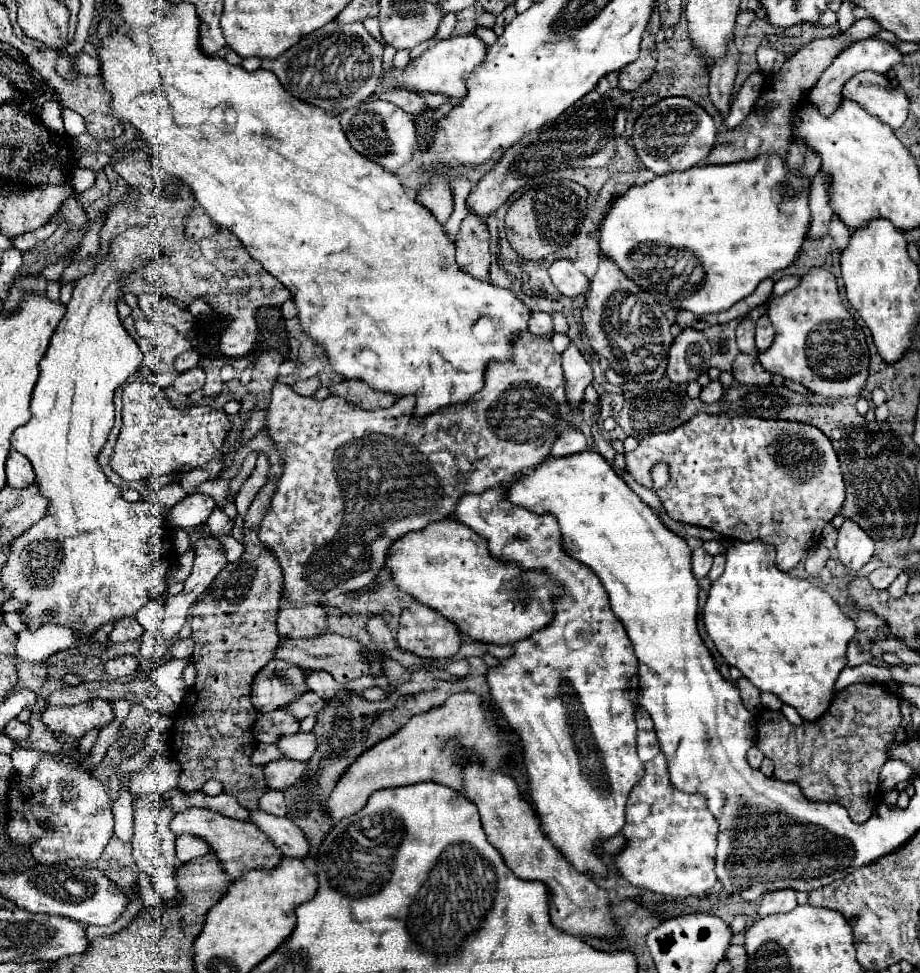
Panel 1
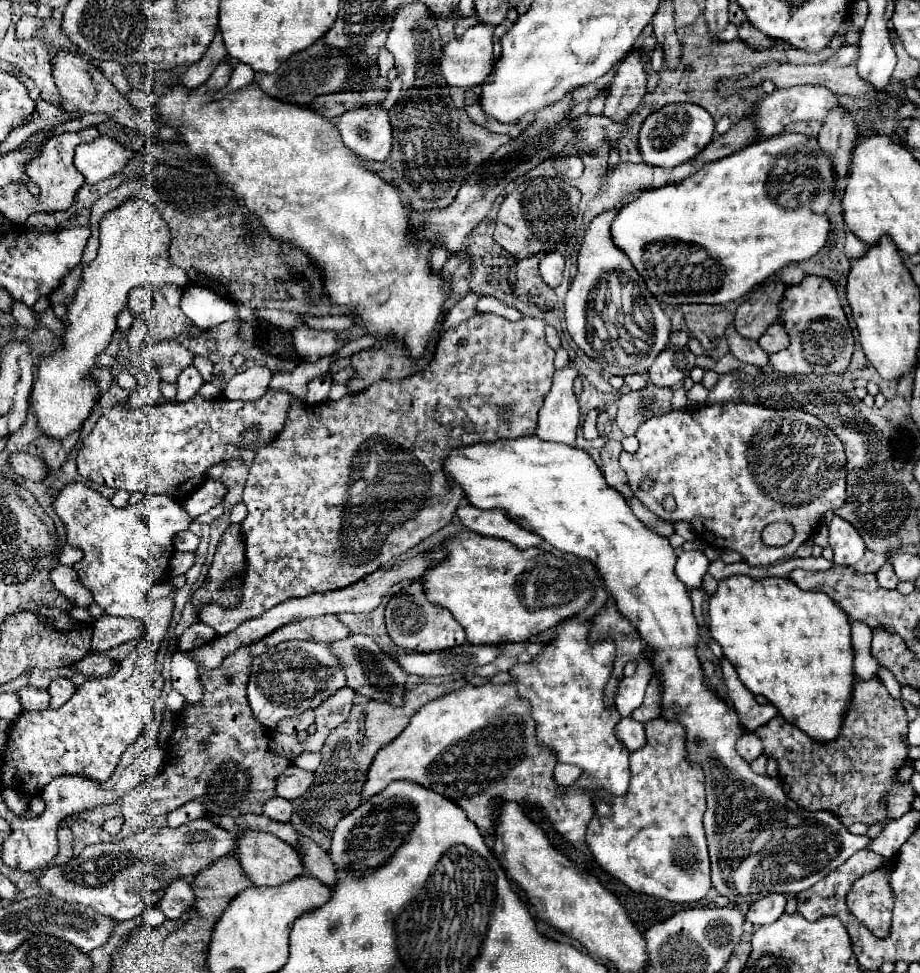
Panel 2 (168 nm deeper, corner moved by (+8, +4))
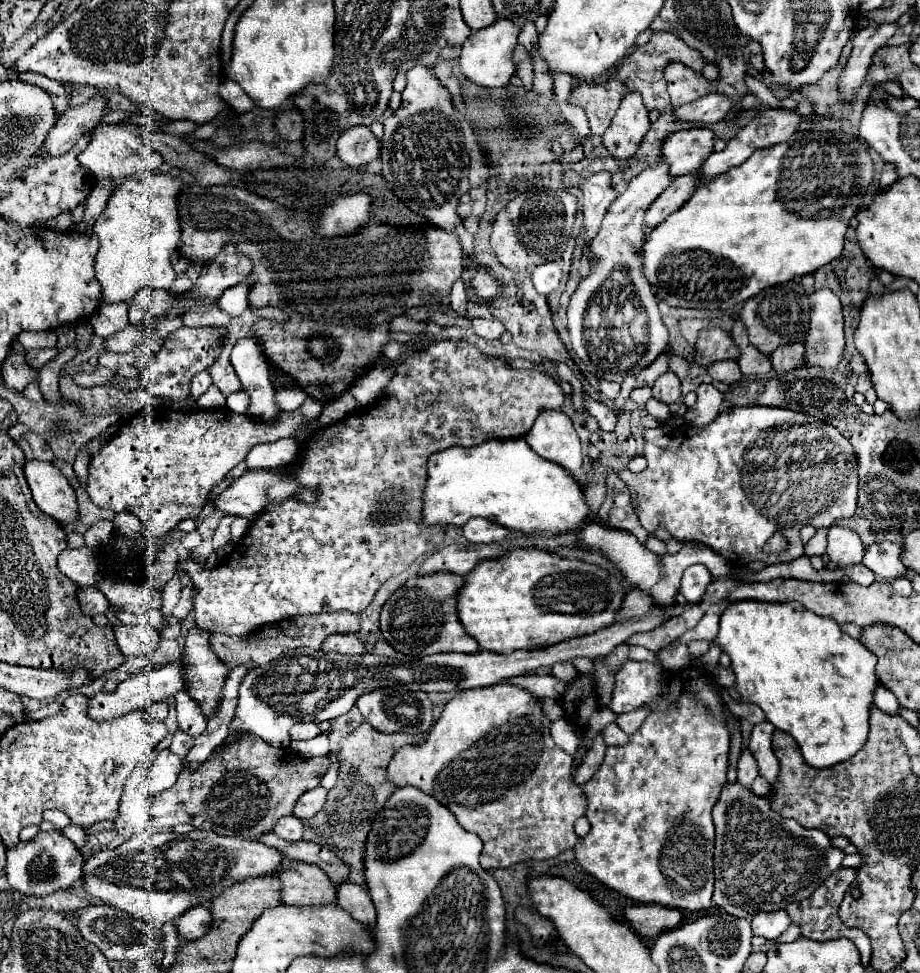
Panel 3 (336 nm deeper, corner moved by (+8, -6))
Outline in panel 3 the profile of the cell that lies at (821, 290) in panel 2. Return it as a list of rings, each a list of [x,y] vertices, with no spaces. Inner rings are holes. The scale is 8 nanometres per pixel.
[[[819,289],[809,299],[813,301],[813,309],[809,335],[805,339],[805,363],[837,369],[845,347],[841,301],[831,289]]]

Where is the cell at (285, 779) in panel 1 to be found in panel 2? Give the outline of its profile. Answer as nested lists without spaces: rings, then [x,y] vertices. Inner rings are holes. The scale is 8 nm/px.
[[[291,765],[289,769],[285,769],[285,775],[277,777],[275,791],[285,799],[295,799],[301,797],[311,785],[313,785],[313,773],[299,769],[297,765]]]

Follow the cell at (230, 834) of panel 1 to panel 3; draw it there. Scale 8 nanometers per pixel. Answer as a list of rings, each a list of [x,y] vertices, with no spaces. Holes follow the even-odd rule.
[[[289,861],[277,877],[283,883],[281,899],[287,905],[329,905],[337,901],[337,885],[317,865]]]

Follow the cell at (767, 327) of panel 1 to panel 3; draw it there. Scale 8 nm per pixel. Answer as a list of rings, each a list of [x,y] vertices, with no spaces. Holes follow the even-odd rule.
[[[793,343],[793,345],[785,345],[779,347],[777,351],[773,351],[771,355],[771,363],[777,371],[791,371],[791,369],[799,369],[805,365],[803,361],[805,357],[805,347],[803,343]]]

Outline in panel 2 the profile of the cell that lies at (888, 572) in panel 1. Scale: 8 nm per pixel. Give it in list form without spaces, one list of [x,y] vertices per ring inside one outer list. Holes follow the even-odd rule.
[[[885,561],[885,565],[875,573],[875,577],[877,577],[877,583],[885,589],[895,589],[899,583],[897,575],[893,573],[893,565],[889,561]]]

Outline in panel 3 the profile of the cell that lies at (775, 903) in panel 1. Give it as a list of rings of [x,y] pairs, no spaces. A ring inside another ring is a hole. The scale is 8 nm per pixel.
[[[777,911],[777,913],[757,913],[751,921],[753,925],[753,933],[755,935],[761,935],[769,941],[775,941],[789,925],[791,925],[791,919],[785,911]]]

